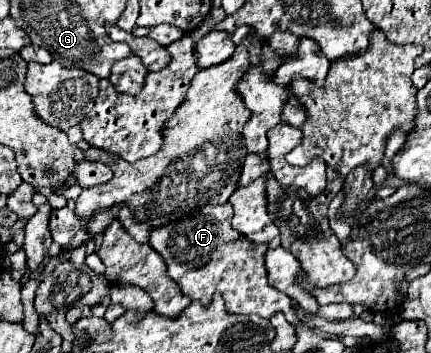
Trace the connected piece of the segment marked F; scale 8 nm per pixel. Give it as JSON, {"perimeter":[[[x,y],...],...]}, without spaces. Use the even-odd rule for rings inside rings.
{"perimeter":[[[231,203],[205,205],[187,219],[151,229],[149,245],[163,257],[169,277],[191,301],[207,305],[213,293],[219,291],[229,313],[257,313],[269,319],[273,313],[281,311],[289,323],[297,323],[299,319],[293,313],[291,299],[267,283],[267,245],[251,243],[245,235],[239,235],[239,231],[231,227],[231,215]]]}

